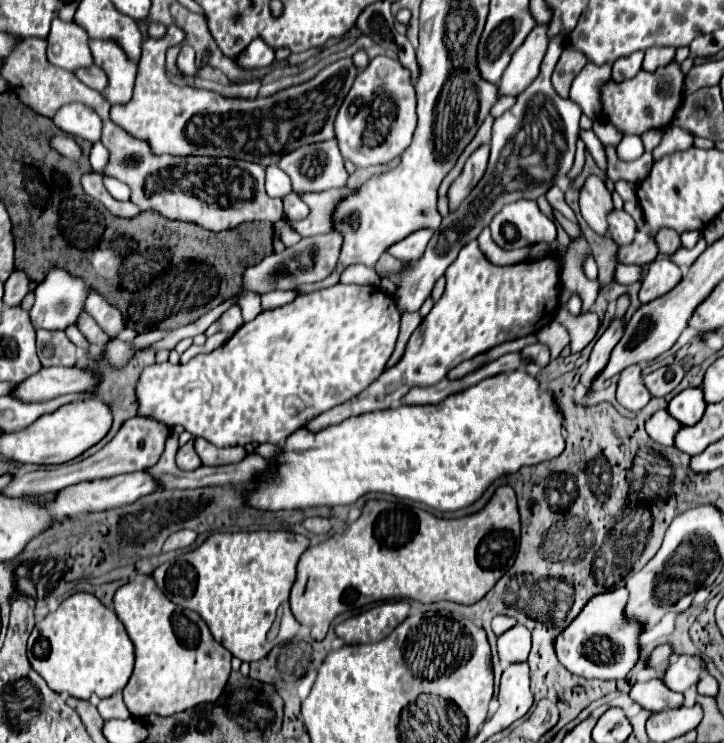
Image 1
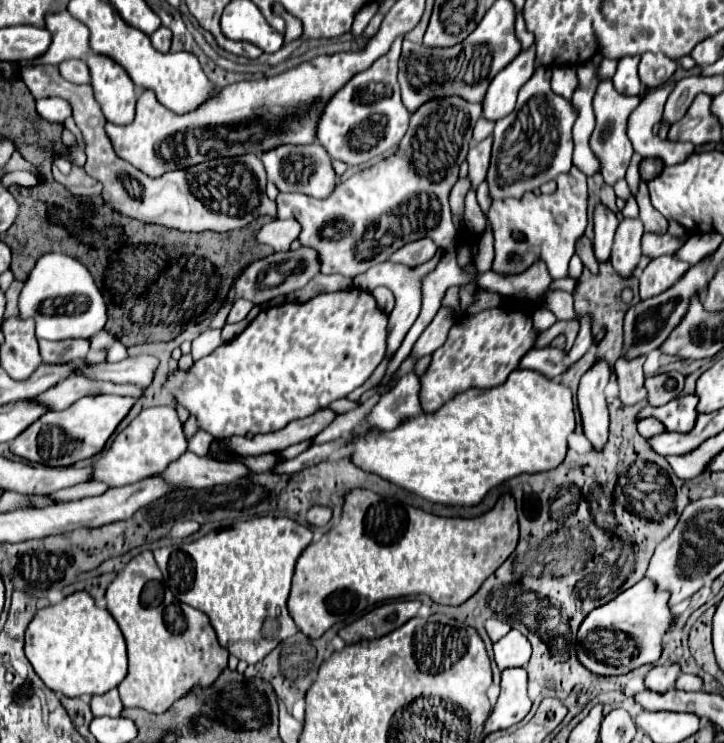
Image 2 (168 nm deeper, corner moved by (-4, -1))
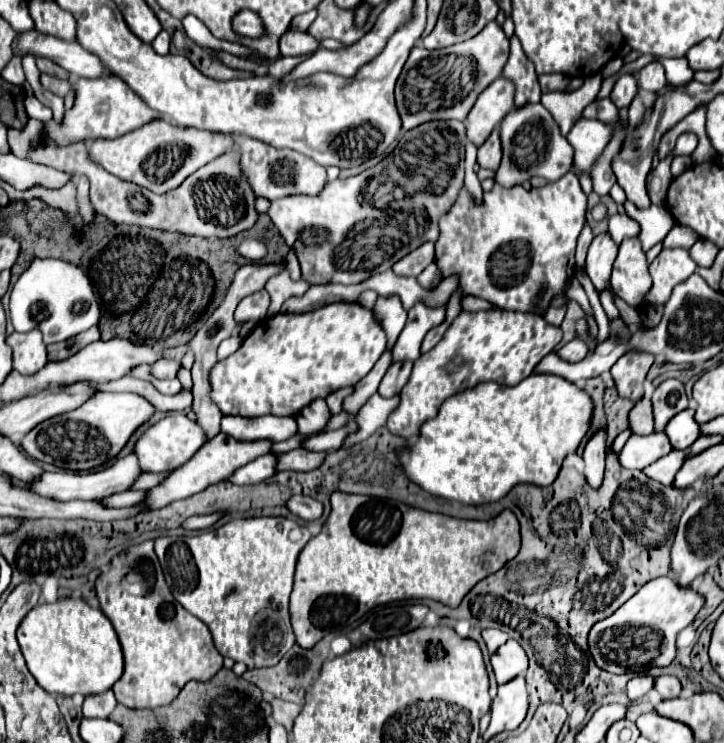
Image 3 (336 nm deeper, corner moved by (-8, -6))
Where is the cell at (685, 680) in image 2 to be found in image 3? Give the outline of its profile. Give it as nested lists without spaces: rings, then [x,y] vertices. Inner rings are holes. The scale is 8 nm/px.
[[[659,676],[655,682],[655,690],[663,698],[677,698],[681,694],[681,682],[675,676]]]

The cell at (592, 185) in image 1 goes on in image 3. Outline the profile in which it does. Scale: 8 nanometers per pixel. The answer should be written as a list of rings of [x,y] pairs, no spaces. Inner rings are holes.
[[[601,232],[599,236],[595,236],[589,246],[585,270],[599,292],[605,290],[605,284],[609,282],[611,268],[613,268],[615,256],[617,256],[617,248],[619,246],[613,242],[609,232]]]

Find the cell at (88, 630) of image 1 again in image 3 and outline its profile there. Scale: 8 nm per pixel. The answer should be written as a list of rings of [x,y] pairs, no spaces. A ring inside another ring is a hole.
[[[71,596],[61,598],[53,604],[41,604],[35,606],[21,622],[17,630],[17,640],[21,646],[21,652],[25,656],[29,672],[35,676],[37,684],[55,696],[73,696],[73,694],[103,694],[113,688],[113,684],[123,676],[123,654],[121,644],[117,640],[117,632],[109,618],[99,610],[91,608],[83,598]]]

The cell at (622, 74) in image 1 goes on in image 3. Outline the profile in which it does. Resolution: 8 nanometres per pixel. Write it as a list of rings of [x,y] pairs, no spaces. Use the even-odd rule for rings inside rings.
[[[625,74],[625,76],[621,76],[621,78],[617,80],[617,84],[615,84],[613,92],[611,92],[611,100],[615,102],[615,106],[627,108],[627,106],[633,102],[637,90],[639,90],[637,78],[635,78],[633,74]]]

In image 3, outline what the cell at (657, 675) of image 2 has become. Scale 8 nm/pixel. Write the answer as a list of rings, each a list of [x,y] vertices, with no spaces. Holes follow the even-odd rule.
[[[649,674],[635,676],[635,678],[627,684],[627,694],[629,694],[631,700],[637,700],[637,698],[645,696],[649,690],[653,690],[653,684],[655,684],[655,678],[649,676]]]

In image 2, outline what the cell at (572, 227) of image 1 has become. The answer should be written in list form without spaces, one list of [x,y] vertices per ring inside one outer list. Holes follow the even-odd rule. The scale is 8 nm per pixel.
[[[583,235],[576,243],[576,254],[579,255],[587,269],[589,269],[593,274],[598,274],[599,265],[592,248],[592,241]]]

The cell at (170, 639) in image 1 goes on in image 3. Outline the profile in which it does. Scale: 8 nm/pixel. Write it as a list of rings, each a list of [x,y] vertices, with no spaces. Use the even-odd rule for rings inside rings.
[[[153,542],[131,546],[123,554],[113,558],[111,570],[97,578],[95,588],[97,588],[97,598],[101,602],[101,610],[117,630],[123,656],[125,656],[125,672],[121,680],[113,686],[113,692],[119,704],[127,708],[139,708],[139,710],[167,706],[177,698],[177,694],[189,680],[207,682],[217,674],[219,668],[223,668],[223,656],[213,646],[213,636],[207,624],[201,622],[197,616],[189,614],[187,610],[183,610],[179,602],[175,602],[163,578],[159,560],[153,552]]]

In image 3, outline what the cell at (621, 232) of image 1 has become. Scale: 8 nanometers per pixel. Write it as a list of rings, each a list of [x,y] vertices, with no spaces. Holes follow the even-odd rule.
[[[625,238],[621,242],[619,256],[613,264],[611,286],[629,306],[643,310],[645,292],[651,288],[651,276],[647,272],[647,260],[639,238]]]

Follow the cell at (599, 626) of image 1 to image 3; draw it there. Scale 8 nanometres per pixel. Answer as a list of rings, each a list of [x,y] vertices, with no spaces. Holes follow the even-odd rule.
[[[669,576],[647,582],[607,620],[597,622],[589,632],[589,652],[595,664],[611,674],[645,672],[653,666],[669,666],[675,658],[677,632],[687,628],[703,606],[703,596],[695,590],[679,590]]]

